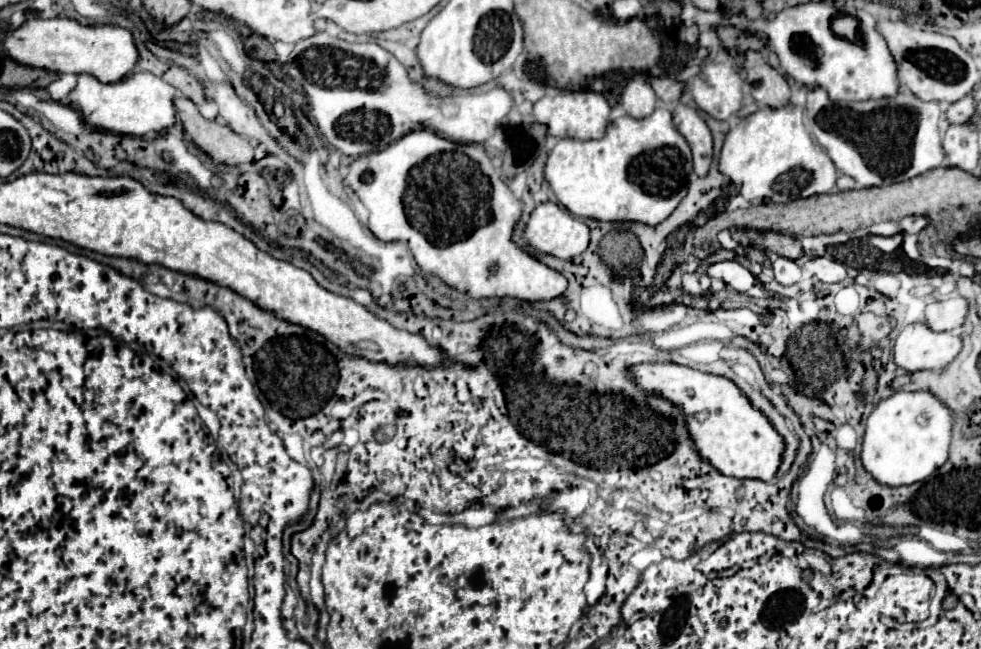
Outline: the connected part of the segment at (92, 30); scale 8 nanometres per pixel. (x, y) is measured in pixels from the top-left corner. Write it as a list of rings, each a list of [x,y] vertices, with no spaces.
[[[69,18],[25,20],[19,28],[3,32],[1,44],[17,64],[51,72],[91,74],[99,82],[119,82],[135,70],[139,58],[129,30],[121,26],[81,26]]]

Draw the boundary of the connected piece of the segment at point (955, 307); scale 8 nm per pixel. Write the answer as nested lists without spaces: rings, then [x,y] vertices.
[[[935,302],[927,306],[925,322],[935,330],[935,332],[945,332],[961,326],[965,322],[965,304],[963,302],[953,302],[953,304],[941,304]]]

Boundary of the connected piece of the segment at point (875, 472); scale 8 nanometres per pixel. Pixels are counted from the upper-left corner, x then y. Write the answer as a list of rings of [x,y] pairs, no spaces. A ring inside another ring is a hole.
[[[895,392],[887,400],[881,400],[867,420],[867,430],[863,438],[861,460],[865,470],[885,486],[907,486],[929,478],[939,466],[945,464],[949,456],[949,440],[951,440],[951,422],[953,414],[943,406],[931,392]]]

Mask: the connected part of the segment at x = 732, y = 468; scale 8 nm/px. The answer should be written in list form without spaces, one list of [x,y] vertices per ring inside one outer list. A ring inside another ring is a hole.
[[[671,362],[637,364],[629,370],[629,378],[643,392],[661,396],[681,408],[695,450],[715,470],[733,478],[755,478],[765,482],[775,476],[777,466],[781,464],[783,438],[731,380]]]

